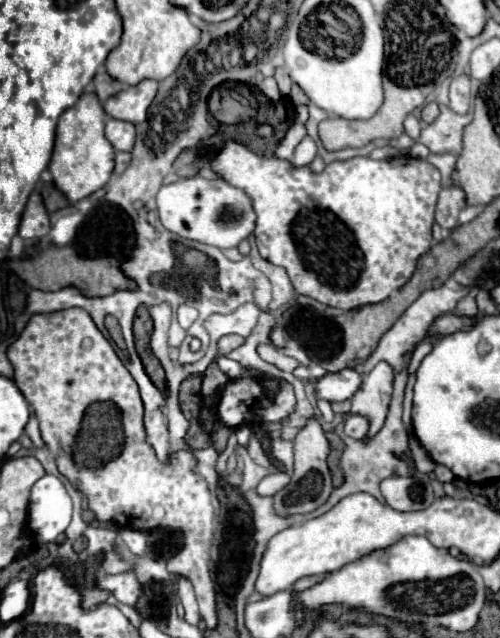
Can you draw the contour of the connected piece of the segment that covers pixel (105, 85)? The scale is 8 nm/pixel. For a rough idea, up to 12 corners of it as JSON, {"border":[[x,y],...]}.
{"border":[[96,73],[94,91],[100,101],[116,95],[124,85],[108,73]]}

